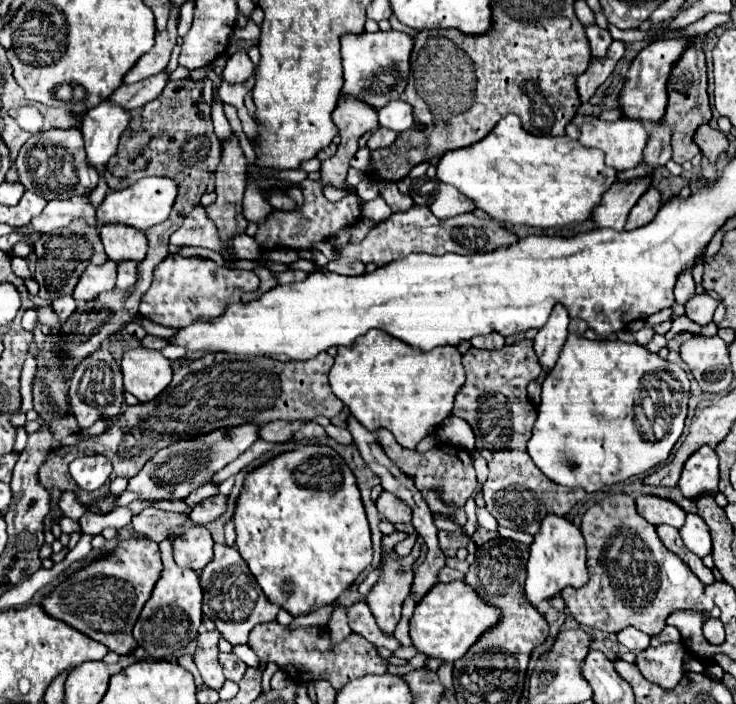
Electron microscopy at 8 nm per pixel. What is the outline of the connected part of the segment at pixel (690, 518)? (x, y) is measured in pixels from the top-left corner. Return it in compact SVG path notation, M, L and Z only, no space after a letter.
M688 514L684 528L680 528L680 536L684 540L684 546L690 552L694 552L696 556L704 558L706 554L712 552L710 532L708 532L708 526L704 524L704 520L700 520L700 516Z

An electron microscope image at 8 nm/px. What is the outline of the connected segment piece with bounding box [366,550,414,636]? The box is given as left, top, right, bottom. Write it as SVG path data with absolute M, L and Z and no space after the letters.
M394 550L382 558L382 574L370 588L366 604L370 606L378 626L390 636L400 620L400 610L412 586L414 554L398 556Z

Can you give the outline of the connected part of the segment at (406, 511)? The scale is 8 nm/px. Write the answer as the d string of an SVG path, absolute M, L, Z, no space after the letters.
M382 492L378 502L376 502L376 508L380 512L380 516L392 524L396 522L404 522L408 524L412 520L412 510L406 502L402 502L396 494L392 492Z

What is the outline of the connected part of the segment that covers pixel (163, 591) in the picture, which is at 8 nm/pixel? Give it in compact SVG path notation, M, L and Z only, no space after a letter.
M172 540L160 542L159 549L162 552L164 570L134 626L134 638L142 648L146 648L146 652L152 658L164 660L170 658L176 650L188 646L198 636L198 628L202 624L202 588L200 588L200 576L194 570L180 568L174 562Z

